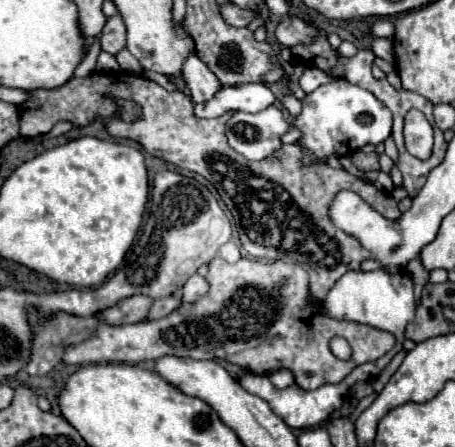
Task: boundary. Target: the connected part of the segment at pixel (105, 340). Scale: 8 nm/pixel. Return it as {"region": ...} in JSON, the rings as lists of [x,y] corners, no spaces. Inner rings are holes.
{"region":[[[214,258],[210,262],[206,280],[210,282],[210,292],[204,298],[198,298],[192,304],[182,304],[170,316],[160,320],[148,320],[142,324],[126,324],[126,326],[100,324],[84,342],[66,346],[62,354],[62,362],[64,364],[98,364],[98,362],[126,362],[126,360],[146,362],[146,360],[162,358],[166,354],[186,356],[196,360],[222,358],[240,368],[248,368],[252,374],[270,374],[280,368],[288,368],[294,374],[296,384],[300,388],[316,390],[322,384],[340,382],[358,364],[378,360],[396,342],[394,336],[390,336],[390,332],[376,330],[364,324],[330,320],[324,314],[318,316],[318,306],[308,300],[308,272],[298,264],[286,264],[282,260],[260,262],[250,258],[240,258],[238,262],[230,264],[222,258]],[[280,280],[286,280],[286,284],[278,286]],[[332,336],[344,336],[352,346],[352,358],[348,362],[338,360],[330,352],[328,342]]]}

